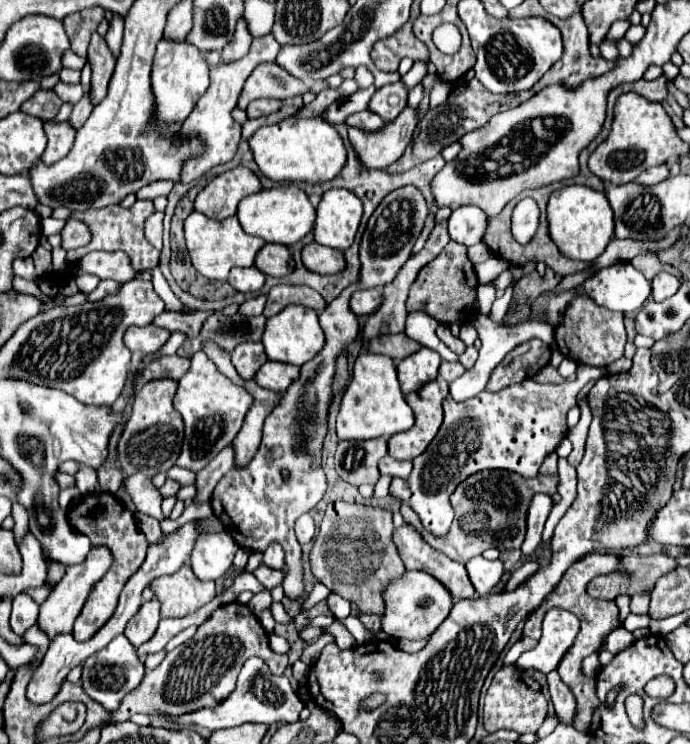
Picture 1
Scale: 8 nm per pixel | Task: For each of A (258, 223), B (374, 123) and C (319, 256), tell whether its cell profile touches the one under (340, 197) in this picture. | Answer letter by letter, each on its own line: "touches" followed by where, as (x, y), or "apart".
A: touches (315, 218)
B: apart
C: touches (328, 246)

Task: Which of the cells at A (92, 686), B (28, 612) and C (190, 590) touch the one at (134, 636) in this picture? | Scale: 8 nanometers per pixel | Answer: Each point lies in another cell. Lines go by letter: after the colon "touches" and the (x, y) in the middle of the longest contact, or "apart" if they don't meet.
A: touches (129, 641)
B: apart
C: touches (160, 606)

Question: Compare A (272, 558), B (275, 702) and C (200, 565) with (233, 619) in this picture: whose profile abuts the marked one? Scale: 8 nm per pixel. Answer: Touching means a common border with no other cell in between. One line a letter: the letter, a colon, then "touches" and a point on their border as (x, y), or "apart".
A: apart
B: touches (231, 691)
C: apart

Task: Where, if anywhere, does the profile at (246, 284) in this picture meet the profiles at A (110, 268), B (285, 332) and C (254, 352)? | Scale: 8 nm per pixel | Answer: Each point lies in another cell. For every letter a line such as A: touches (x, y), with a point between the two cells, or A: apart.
A: apart
B: apart
C: apart

